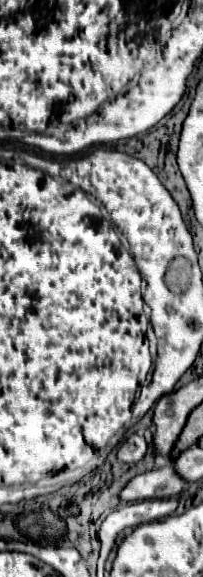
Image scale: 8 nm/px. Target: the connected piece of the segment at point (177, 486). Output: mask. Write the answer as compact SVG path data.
M172 465L162 469L152 469L148 473L136 475L122 491L120 499L134 503L144 499L158 499L158 497L174 497L180 495L186 487L186 481L174 471Z

